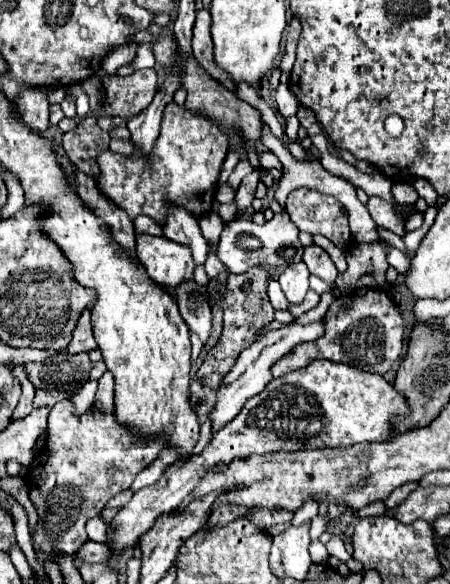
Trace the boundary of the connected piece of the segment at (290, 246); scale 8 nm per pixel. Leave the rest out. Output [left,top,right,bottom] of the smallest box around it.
[217,212,303,274]

